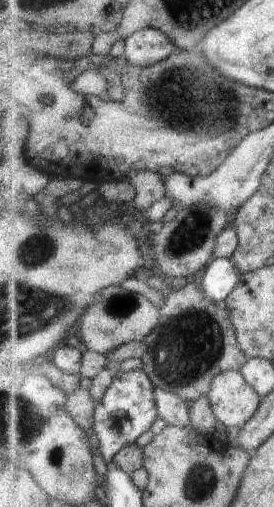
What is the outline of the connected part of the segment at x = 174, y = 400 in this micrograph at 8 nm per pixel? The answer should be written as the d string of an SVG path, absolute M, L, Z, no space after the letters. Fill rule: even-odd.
M155 386L155 396L160 416L165 418L168 425L181 426L181 428L192 427L191 404L185 402L179 394L157 386Z

